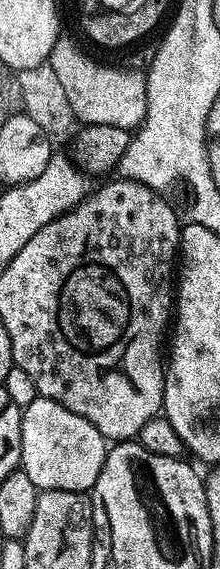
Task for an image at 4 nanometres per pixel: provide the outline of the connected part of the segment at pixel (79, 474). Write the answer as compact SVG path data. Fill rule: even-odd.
M36 397L30 405L23 407L20 419L22 420L22 456L20 466L34 480L37 490L79 490L91 491L92 485L98 480L98 472L102 472L104 458L109 452L106 439L94 428L90 420L62 408L49 398Z

